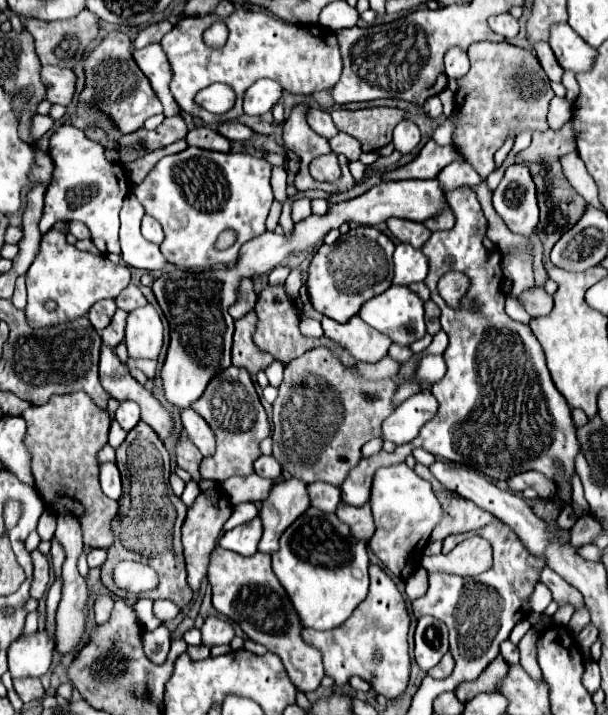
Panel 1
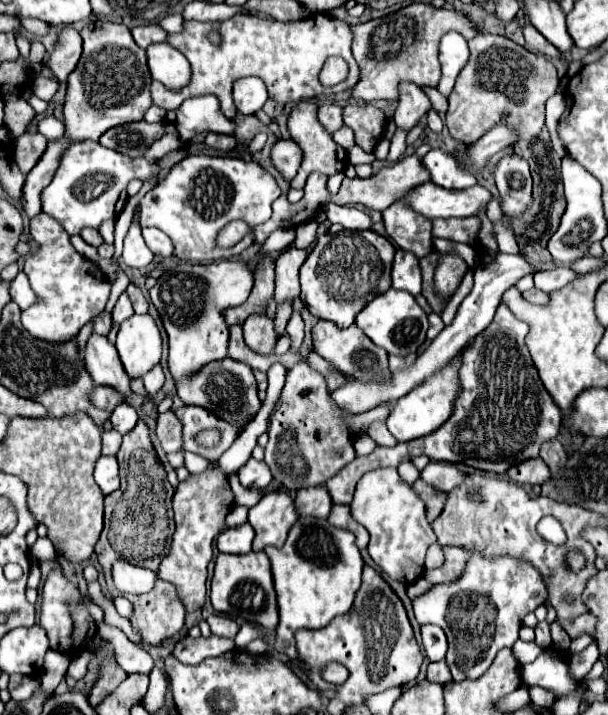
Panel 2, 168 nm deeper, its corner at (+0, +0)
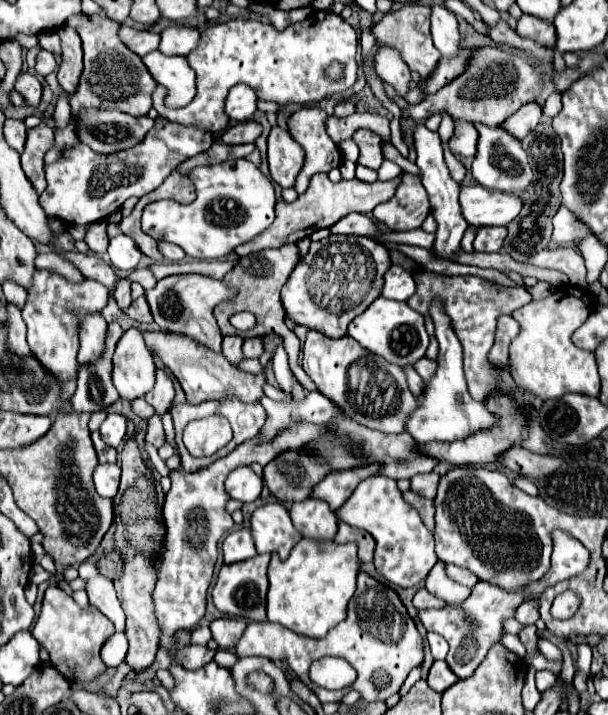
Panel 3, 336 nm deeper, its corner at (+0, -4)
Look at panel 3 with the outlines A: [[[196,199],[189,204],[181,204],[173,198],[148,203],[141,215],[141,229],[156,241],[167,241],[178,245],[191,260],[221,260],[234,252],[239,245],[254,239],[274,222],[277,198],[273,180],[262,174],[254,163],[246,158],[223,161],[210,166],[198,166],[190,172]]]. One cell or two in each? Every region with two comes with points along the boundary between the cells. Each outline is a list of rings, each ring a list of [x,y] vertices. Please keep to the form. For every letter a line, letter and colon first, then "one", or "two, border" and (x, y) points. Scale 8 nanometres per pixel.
A: one

